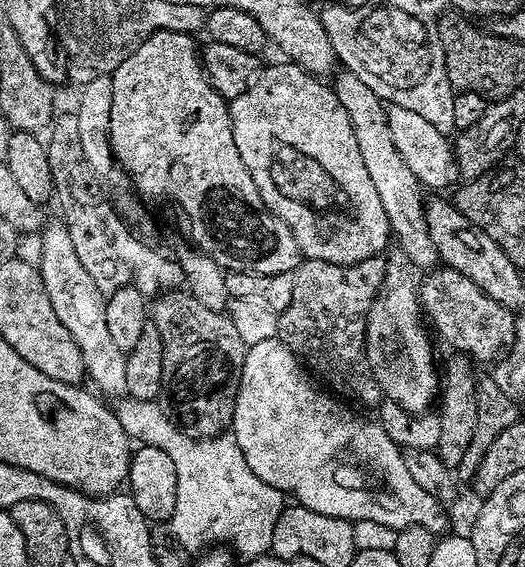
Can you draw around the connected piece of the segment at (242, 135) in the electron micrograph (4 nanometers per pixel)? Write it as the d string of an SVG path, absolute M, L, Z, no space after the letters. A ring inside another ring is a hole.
M293 61L281 62L274 63L271 67L263 66L251 79L250 84L246 86L244 93L240 93L240 97L229 100L232 137L236 141L236 149L240 149L240 161L244 161L244 165L248 165L248 173L252 177L252 181L256 181L256 189L267 209L276 217L280 217L280 221L284 221L284 225L288 225L288 229L292 229L292 237L296 237L298 247L306 259L319 259L333 263L355 263L364 261L373 255L382 255L387 250L386 241L391 240L392 237L390 222L384 213L384 205L380 205L376 185L372 185L372 177L368 177L368 169L364 169L364 157L360 157L360 145L356 145L356 133L352 129L352 121L348 117L344 105L340 105L333 86L326 84L325 87L318 80L321 78L307 73Z

